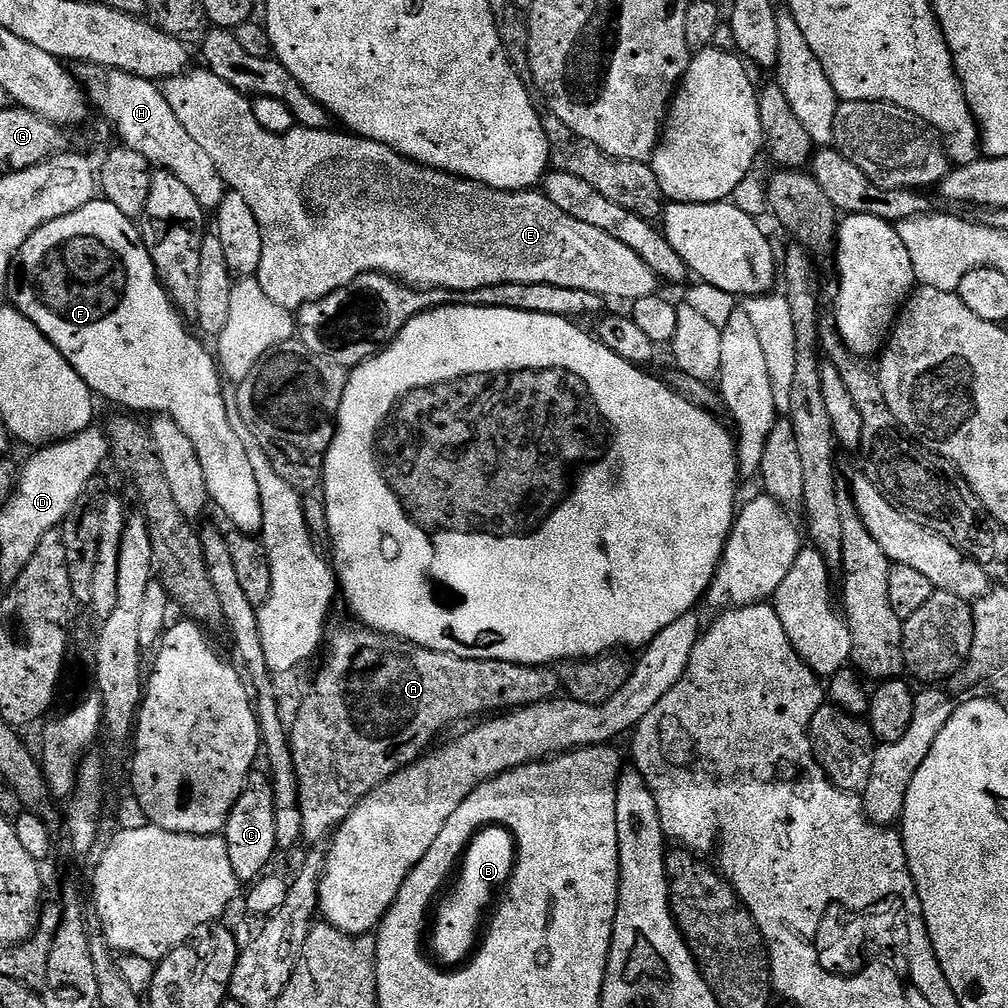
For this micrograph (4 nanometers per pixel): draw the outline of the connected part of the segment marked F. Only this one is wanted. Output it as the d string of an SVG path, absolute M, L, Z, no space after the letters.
M97 198L82 206L82 210L74 210L74 214L46 222L46 226L34 230L34 234L26 238L26 246L18 250L8 278L8 294L11 307L17 308L42 330L44 337L70 366L74 366L99 399L101 396L112 404L121 404L124 407L121 409L132 414L152 412L178 422L182 434L186 434L186 438L194 442L194 450L198 450L198 462L202 462L202 474L206 474L211 503L224 511L235 531L259 533L262 498L258 498L258 482L250 467L250 454L246 454L246 446L238 442L238 434L230 430L230 418L226 418L230 404L224 401L225 385L217 357L204 349L205 341L199 335L188 333L185 317L160 284L154 262L134 221L126 218L109 200Z

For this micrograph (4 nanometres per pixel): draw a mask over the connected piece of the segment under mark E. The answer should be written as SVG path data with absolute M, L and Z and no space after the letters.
M189 70L180 76L175 76L163 81L162 91L166 102L170 102L170 110L178 114L178 122L186 126L186 134L210 154L218 174L222 174L225 185L231 191L242 194L242 198L250 206L254 218L258 218L258 226L262 230L262 262L258 262L258 270L255 274L257 280L266 290L269 298L274 298L278 306L289 310L298 310L318 298L326 298L339 288L345 288L354 278L358 278L367 272L380 272L384 276L390 276L393 280L399 280L401 284L409 288L431 290L445 288L447 292L473 292L499 284L549 284L550 286L566 286L570 290L586 290L605 298L613 296L616 300L631 302L641 300L647 296L657 295L658 278L634 250L628 246L622 246L618 238L610 238L610 234L602 234L594 226L586 226L586 222L578 222L578 218L570 218L570 214L562 214L550 198L546 198L543 191L525 190L522 192L503 192L487 188L485 184L479 184L473 180L464 180L460 176L451 176L449 172L439 172L437 168L426 168L415 160L408 160L399 156L390 146L379 144L376 140L363 140L361 136L349 134L347 131L332 132L333 130L310 130L299 126L291 128L286 134L270 134L270 130L262 130L258 126L258 118L254 118L252 100L244 96L234 86L229 86L218 78L218 74L207 70Z

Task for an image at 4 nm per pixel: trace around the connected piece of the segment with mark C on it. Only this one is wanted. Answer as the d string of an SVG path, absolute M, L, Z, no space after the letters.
M260 770L253 771L248 777L242 794L238 794L230 810L222 833L230 856L230 866L234 868L234 874L241 882L255 882L264 876L269 871L268 863L271 862L272 855L277 855L278 852L274 830L274 814L276 813L274 790L271 779L263 771L261 772Z

